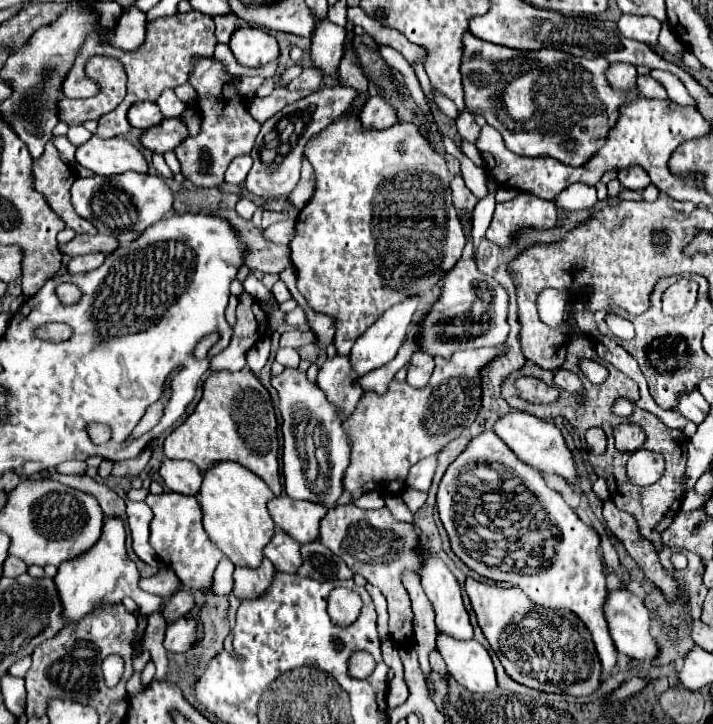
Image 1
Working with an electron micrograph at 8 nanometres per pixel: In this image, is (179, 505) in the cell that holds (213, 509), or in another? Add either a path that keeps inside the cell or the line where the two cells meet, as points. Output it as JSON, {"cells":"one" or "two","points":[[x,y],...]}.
{"cells":"two","points":[[198,497],[203,510],[204,530],[206,531],[206,534],[208,534],[208,536],[210,537],[210,540],[225,554],[225,557]]}

